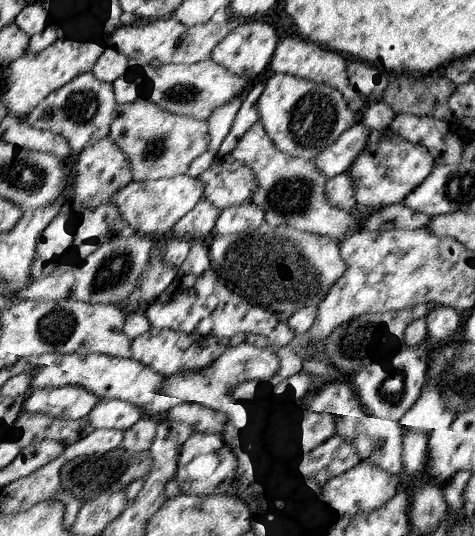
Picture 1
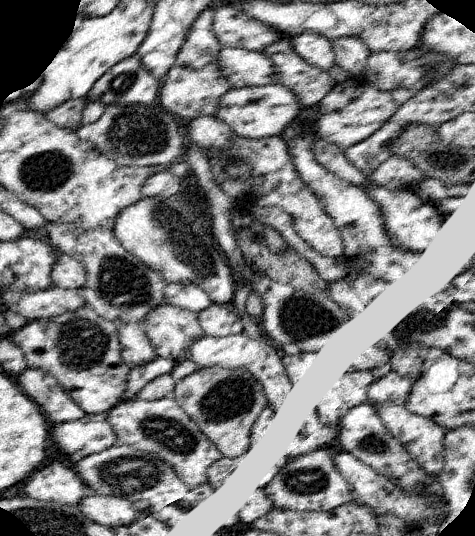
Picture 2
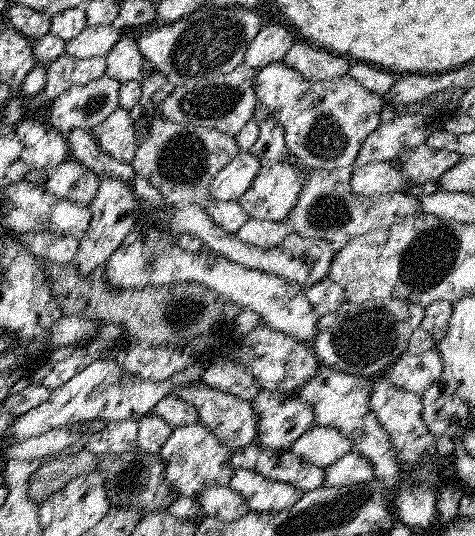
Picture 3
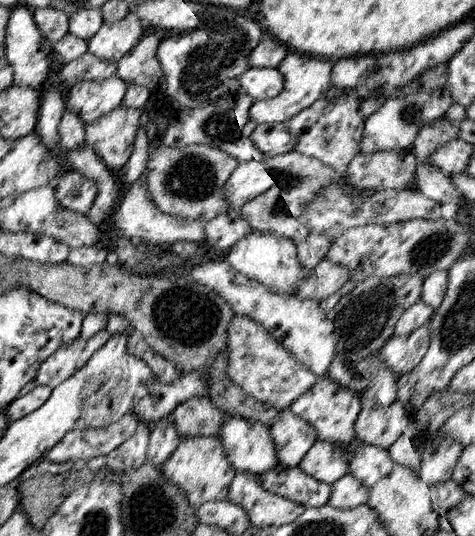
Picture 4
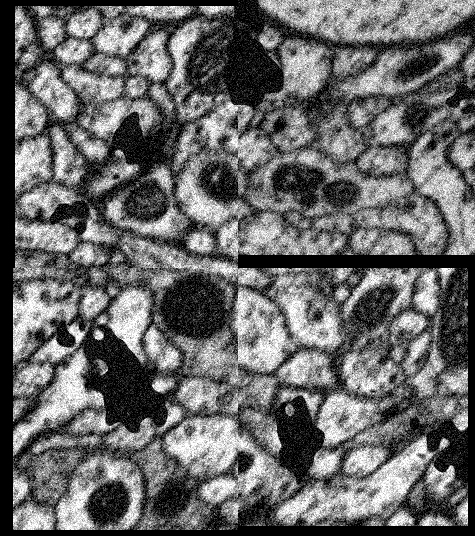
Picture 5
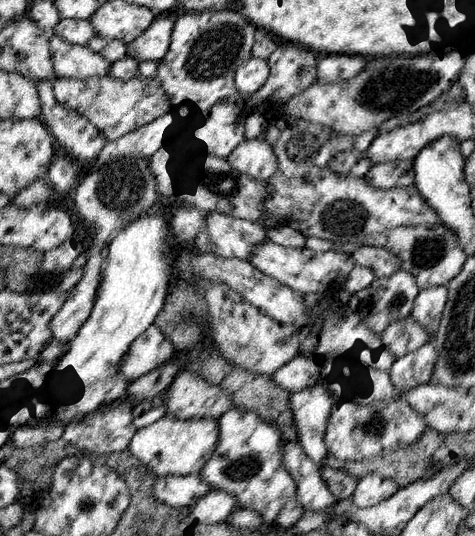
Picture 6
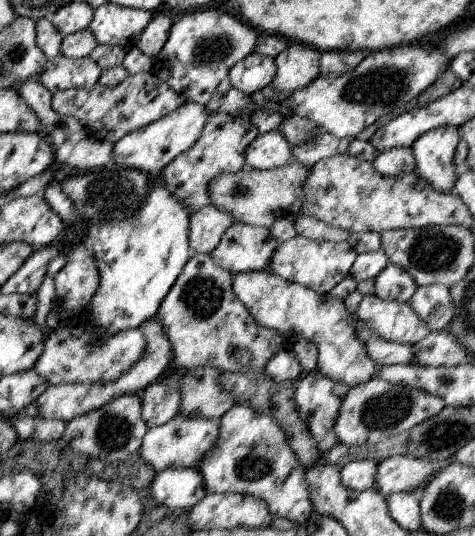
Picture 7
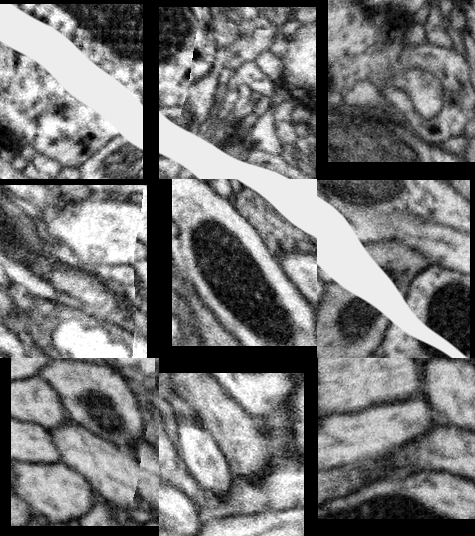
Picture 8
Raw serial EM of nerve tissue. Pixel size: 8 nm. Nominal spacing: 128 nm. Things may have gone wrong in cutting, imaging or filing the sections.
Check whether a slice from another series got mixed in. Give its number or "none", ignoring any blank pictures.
8

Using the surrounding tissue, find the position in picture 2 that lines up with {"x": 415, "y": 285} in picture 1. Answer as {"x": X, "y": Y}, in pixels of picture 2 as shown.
{"x": 65, "y": 152}

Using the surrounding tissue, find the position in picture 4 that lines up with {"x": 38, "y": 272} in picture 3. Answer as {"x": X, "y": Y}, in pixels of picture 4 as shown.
{"x": 32, "y": 271}

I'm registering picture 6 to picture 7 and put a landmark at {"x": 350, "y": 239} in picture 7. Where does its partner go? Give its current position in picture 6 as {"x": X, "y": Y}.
{"x": 352, "y": 248}

